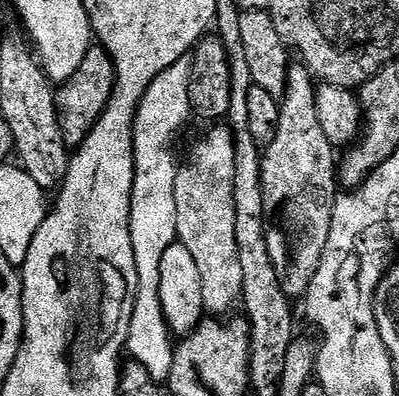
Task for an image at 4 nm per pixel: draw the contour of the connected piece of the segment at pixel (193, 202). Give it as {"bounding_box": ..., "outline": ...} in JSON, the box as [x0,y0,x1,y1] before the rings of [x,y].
{"bounding_box":[175,122,243,318],"outline":[[[223,122],[208,128],[211,129],[192,146],[187,161],[178,165],[175,174],[175,234],[178,243],[183,244],[197,262],[204,309],[212,317],[223,318],[234,304],[240,303],[243,295],[233,196],[234,134]]]}

